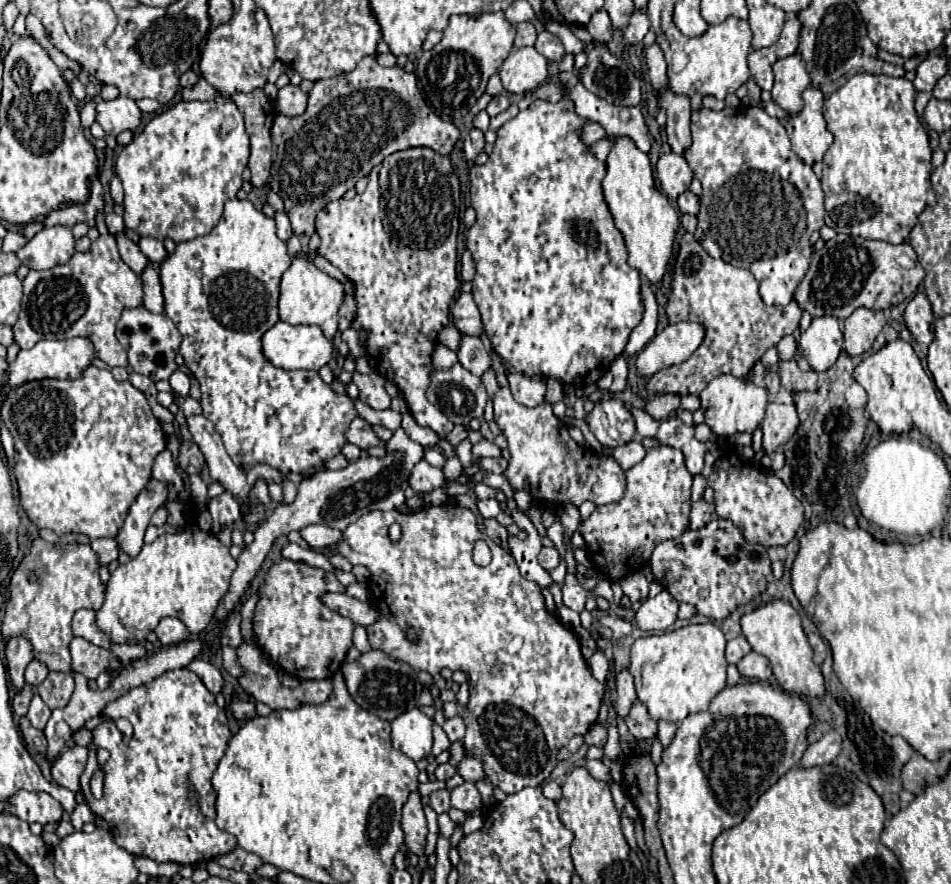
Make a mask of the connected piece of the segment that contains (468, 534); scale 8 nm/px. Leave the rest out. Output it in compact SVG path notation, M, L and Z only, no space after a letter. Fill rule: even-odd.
M440 504L440 506L424 506L420 512L410 512L410 514L402 514L398 510L392 512L368 512L364 516L360 516L360 520L356 520L354 524L350 524L342 536L340 548L332 554L344 554L350 562L354 564L362 564L370 570L372 578L370 578L370 602L372 606L380 612L378 620L372 626L366 626L368 632L368 642L374 650L382 650L388 656L392 656L394 660L402 660L406 664L410 664L416 672L424 670L430 676L438 674L442 668L450 668L454 670L462 670L468 676L468 686L470 686L470 702L466 706L466 714L464 714L464 722L466 722L466 736L464 736L464 748L466 752L470 752L476 760L482 762L486 776L490 778L490 782L500 788L504 794L514 794L520 792L526 786L540 786L544 784L544 780L550 776L552 768L556 766L556 754L560 748L564 748L568 744L568 740L576 734L586 734L590 730L590 726L596 722L598 718L598 710L600 710L600 702L602 702L602 694L604 694L604 684L600 684L588 670L586 660L580 654L580 642L576 638L576 634L564 626L560 620L556 620L548 610L546 610L546 602L542 596L542 590L536 582L530 582L526 578L522 578L522 574L518 572L518 566L512 558L512 554L504 548L500 548L488 534L480 532L476 528L476 514L472 514L472 510L462 508L458 504ZM392 522L398 522L402 528L402 536L398 542L392 542L388 538L388 528ZM476 540L486 540L490 550L492 550L492 562L488 566L476 566L472 562L472 546ZM412 628L418 636L416 642L408 640L406 630Z

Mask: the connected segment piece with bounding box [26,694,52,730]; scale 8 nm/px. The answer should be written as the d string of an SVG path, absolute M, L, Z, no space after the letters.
M34 694L32 702L30 702L30 710L28 710L28 714L26 714L28 720L32 722L32 726L38 728L38 730L44 730L50 714L52 714L52 712L50 712L50 708L42 702L42 698L40 698L38 694Z

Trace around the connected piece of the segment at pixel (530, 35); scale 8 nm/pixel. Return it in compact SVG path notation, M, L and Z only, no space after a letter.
M522 22L516 26L516 38L514 38L514 48L522 46L534 46L536 42L536 28L530 22Z

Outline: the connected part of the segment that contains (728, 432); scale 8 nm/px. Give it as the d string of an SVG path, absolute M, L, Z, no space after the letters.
M730 374L718 376L712 380L700 394L702 406L700 410L704 412L704 422L716 432L718 436L732 436L736 432L754 432L766 412L768 404L768 392L762 386L756 386L754 382L746 382L742 378L734 378Z

